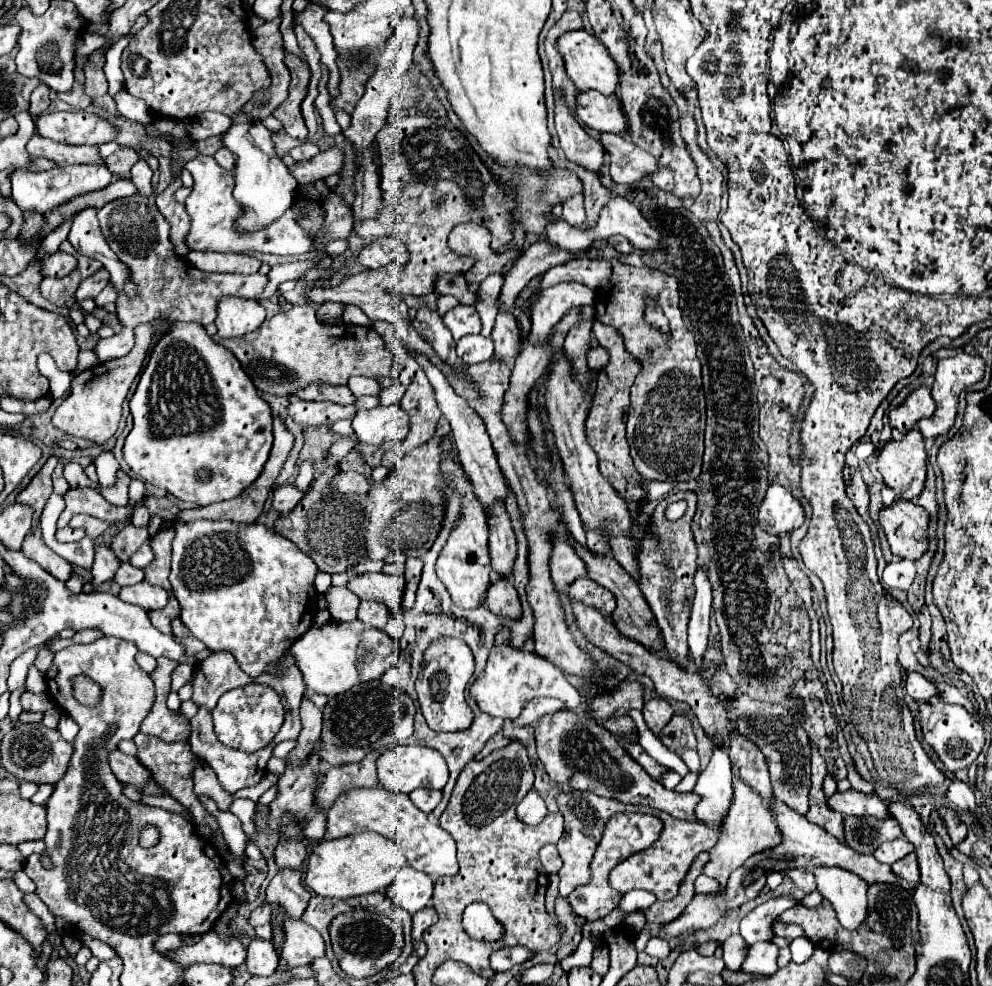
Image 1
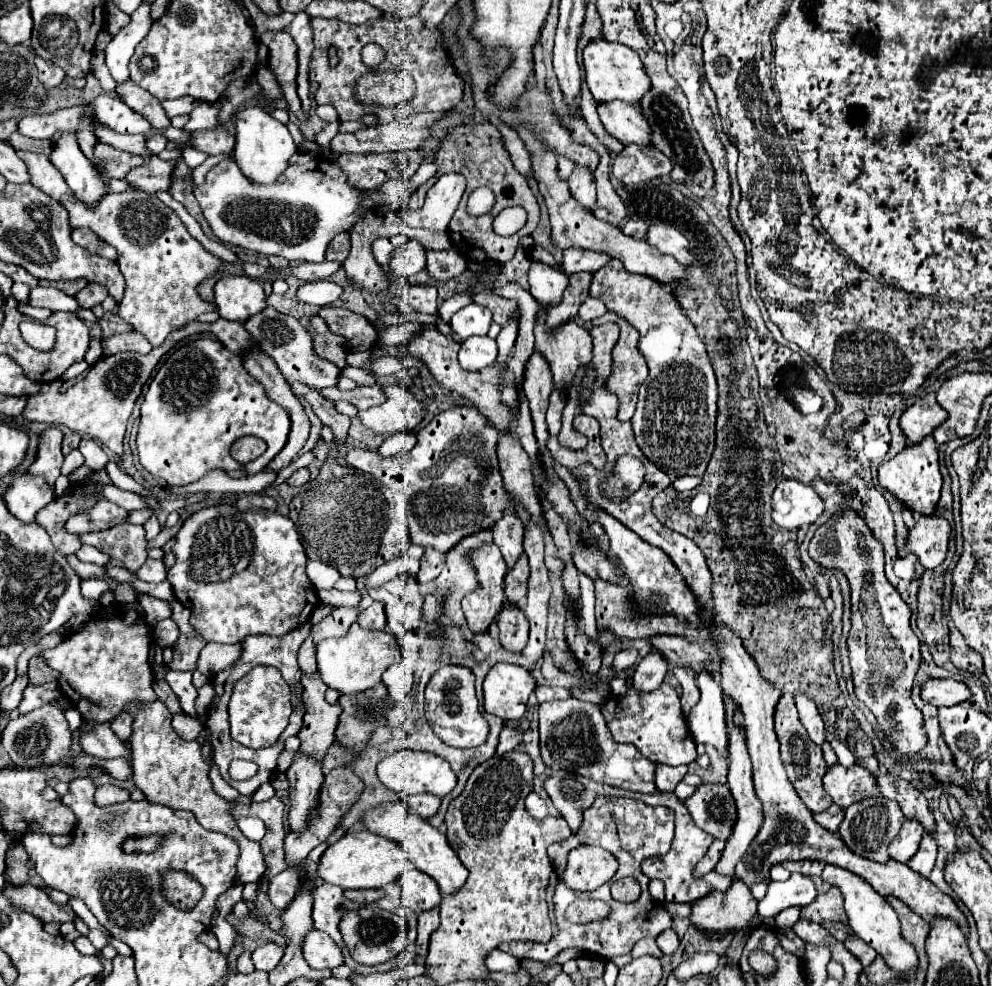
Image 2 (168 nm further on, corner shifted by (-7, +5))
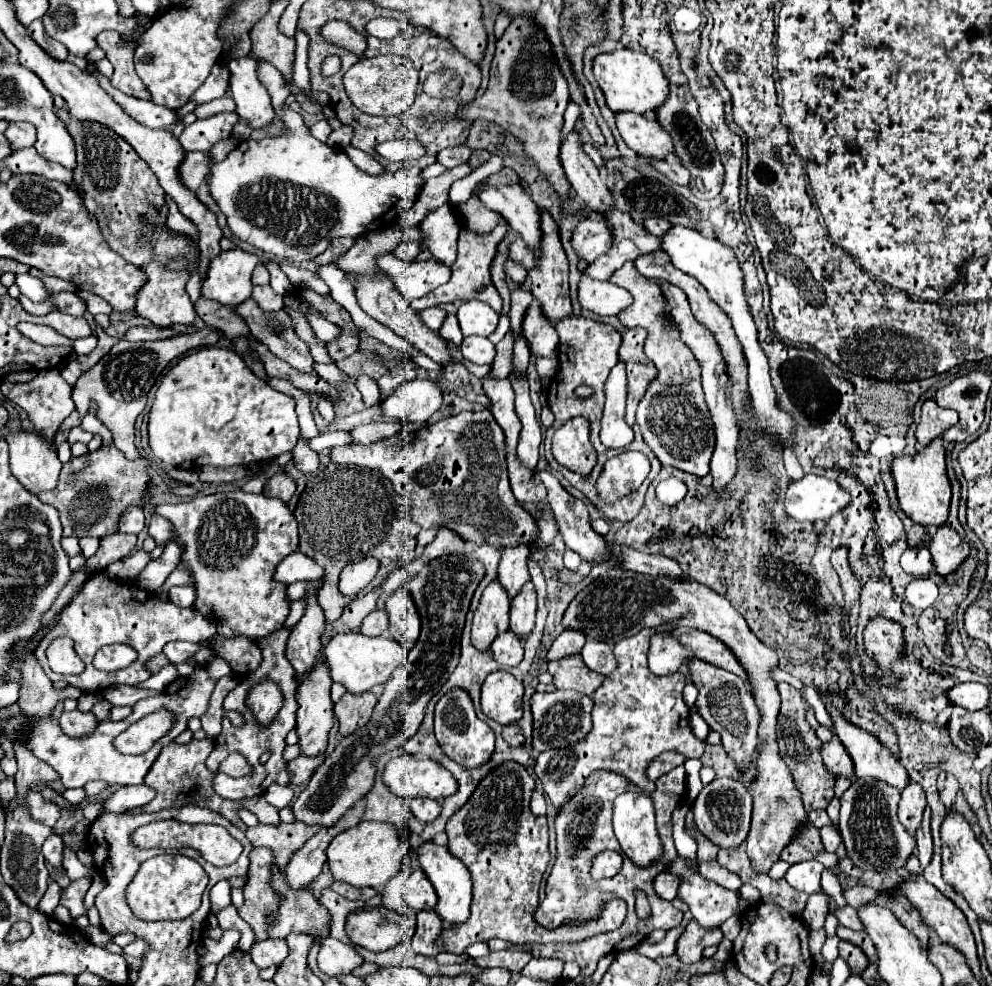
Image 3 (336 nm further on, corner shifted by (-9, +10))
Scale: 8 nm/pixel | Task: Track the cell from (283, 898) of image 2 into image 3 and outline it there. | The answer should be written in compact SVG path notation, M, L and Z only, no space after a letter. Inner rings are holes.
M338 825L332 829L320 829L312 839L304 843L302 849L292 855L290 863L286 865L286 883L290 889L300 891L308 887L316 875L320 875L322 865L326 861L326 847L338 833Z

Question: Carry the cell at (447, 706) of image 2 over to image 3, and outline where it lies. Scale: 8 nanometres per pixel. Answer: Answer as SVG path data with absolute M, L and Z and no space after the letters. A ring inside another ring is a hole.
M460 687L450 689L446 695L438 699L434 709L434 733L442 751L468 769L488 761L488 757L494 751L494 731L486 721L478 719L470 693Z

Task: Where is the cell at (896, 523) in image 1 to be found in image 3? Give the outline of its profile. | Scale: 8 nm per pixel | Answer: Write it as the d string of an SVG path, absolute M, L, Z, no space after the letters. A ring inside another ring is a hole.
M950 525L936 527L936 533L930 537L928 549L932 553L932 563L938 575L954 573L970 553L968 543L964 543L964 539Z

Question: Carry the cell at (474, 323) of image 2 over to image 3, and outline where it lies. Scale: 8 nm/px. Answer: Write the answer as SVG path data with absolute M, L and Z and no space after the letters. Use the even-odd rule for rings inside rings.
M466 301L458 307L458 321L464 337L468 335L482 335L488 337L496 325L498 325L498 315L494 309L484 303L484 301Z

